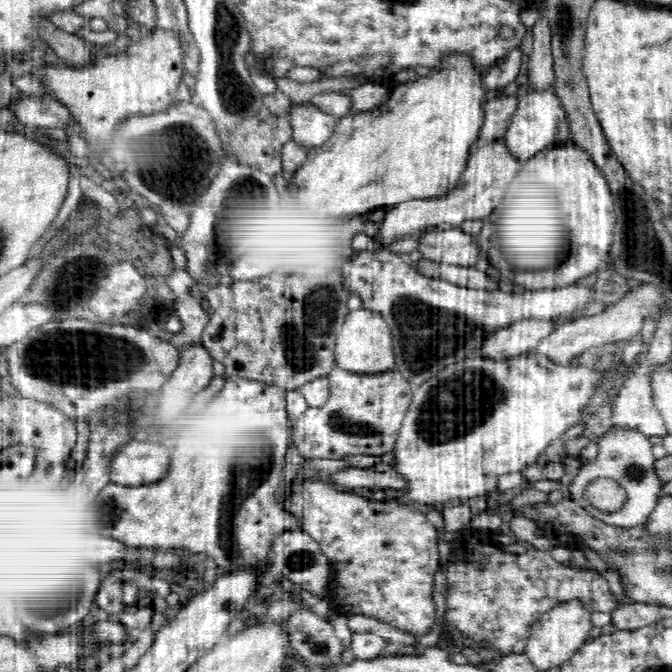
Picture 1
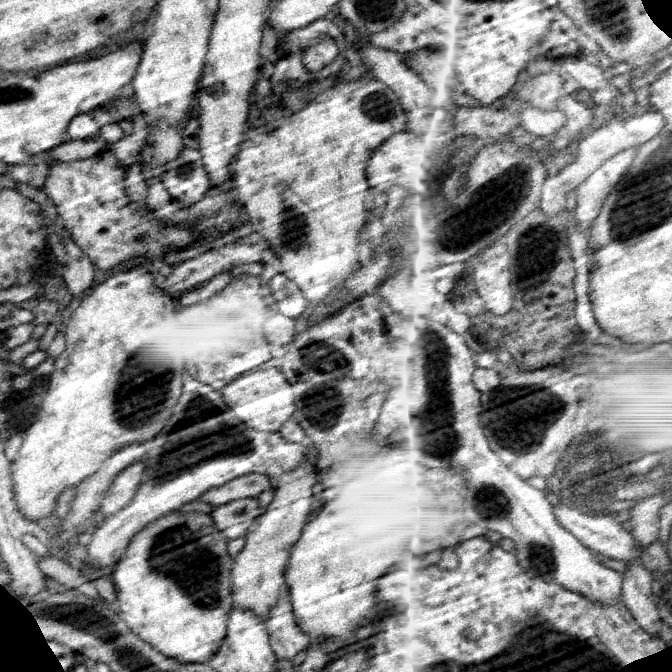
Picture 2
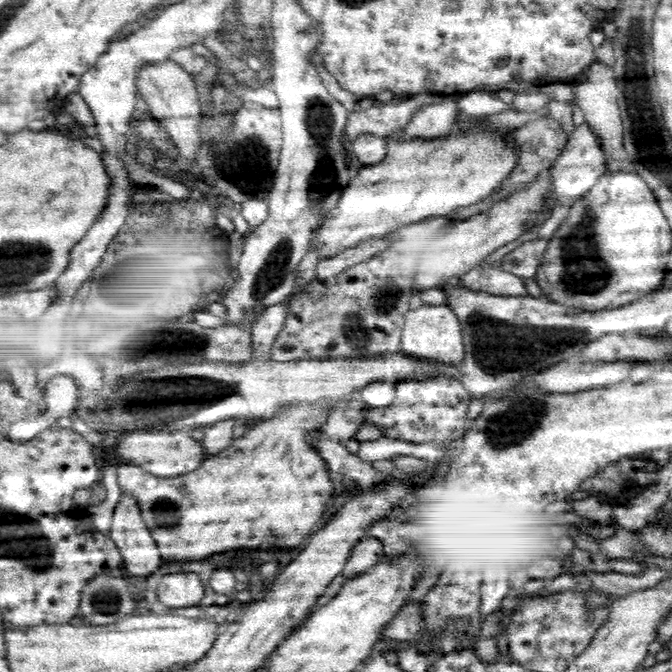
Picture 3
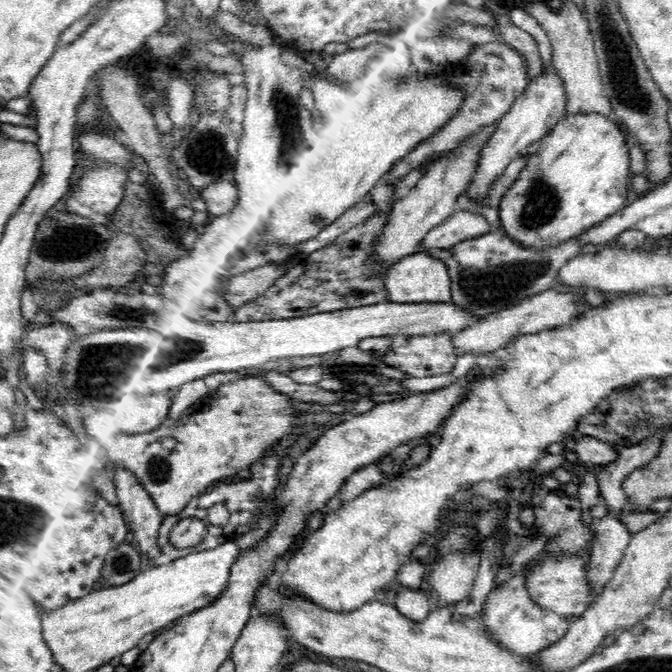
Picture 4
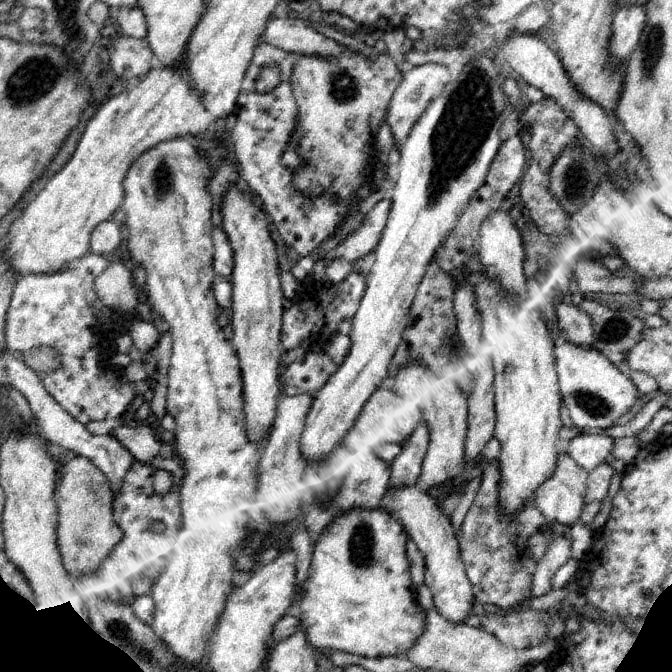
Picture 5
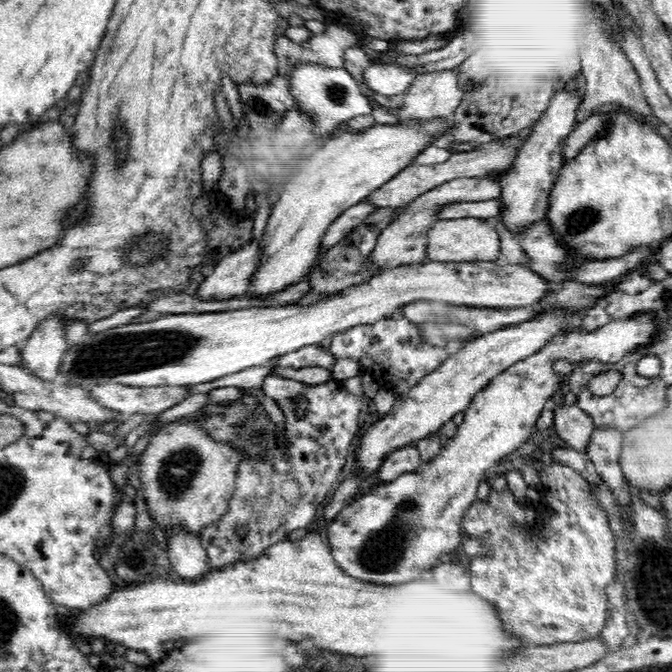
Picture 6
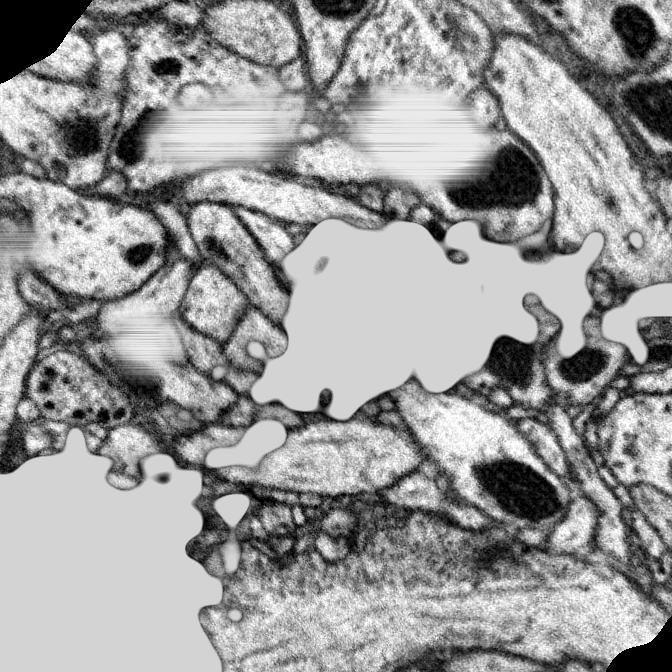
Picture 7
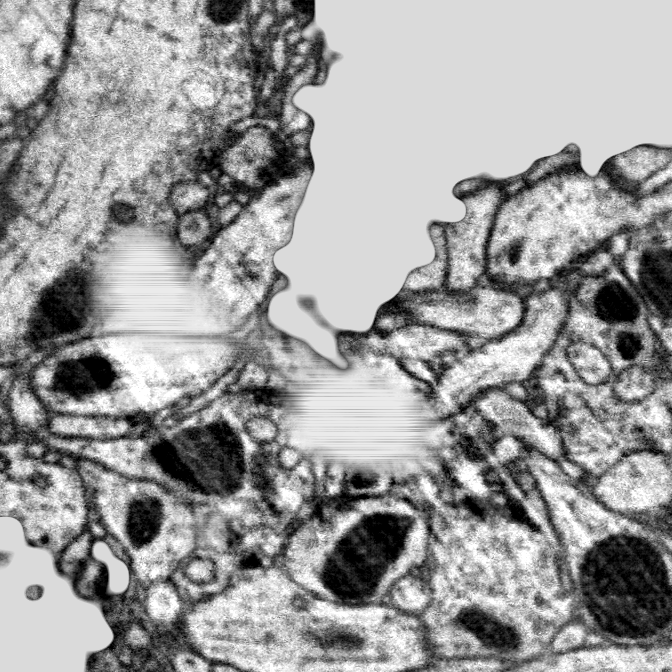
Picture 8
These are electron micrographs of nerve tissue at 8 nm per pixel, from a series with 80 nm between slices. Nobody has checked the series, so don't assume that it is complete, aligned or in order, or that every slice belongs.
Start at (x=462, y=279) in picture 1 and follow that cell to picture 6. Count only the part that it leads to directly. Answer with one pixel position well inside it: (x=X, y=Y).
(x=489, y=210)

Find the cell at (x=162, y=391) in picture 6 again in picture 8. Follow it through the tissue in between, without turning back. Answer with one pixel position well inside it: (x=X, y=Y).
(x=91, y=427)

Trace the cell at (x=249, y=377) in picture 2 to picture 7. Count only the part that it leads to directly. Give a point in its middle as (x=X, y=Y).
(x=209, y=301)

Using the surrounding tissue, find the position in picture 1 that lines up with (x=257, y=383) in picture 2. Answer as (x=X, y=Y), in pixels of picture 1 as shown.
(x=360, y=355)

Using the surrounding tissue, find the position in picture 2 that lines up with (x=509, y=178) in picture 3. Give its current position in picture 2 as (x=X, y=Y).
(x=293, y=578)

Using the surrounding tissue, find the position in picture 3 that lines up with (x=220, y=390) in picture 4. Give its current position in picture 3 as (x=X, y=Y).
(x=249, y=440)

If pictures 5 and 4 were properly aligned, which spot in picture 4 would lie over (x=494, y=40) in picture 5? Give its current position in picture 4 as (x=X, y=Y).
(x=24, y=398)

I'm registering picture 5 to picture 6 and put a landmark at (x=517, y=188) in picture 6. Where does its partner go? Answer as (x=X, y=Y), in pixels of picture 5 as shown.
(x=417, y=494)

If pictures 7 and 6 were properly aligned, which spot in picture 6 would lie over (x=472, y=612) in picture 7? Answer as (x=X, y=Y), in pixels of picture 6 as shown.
(x=62, y=269)

